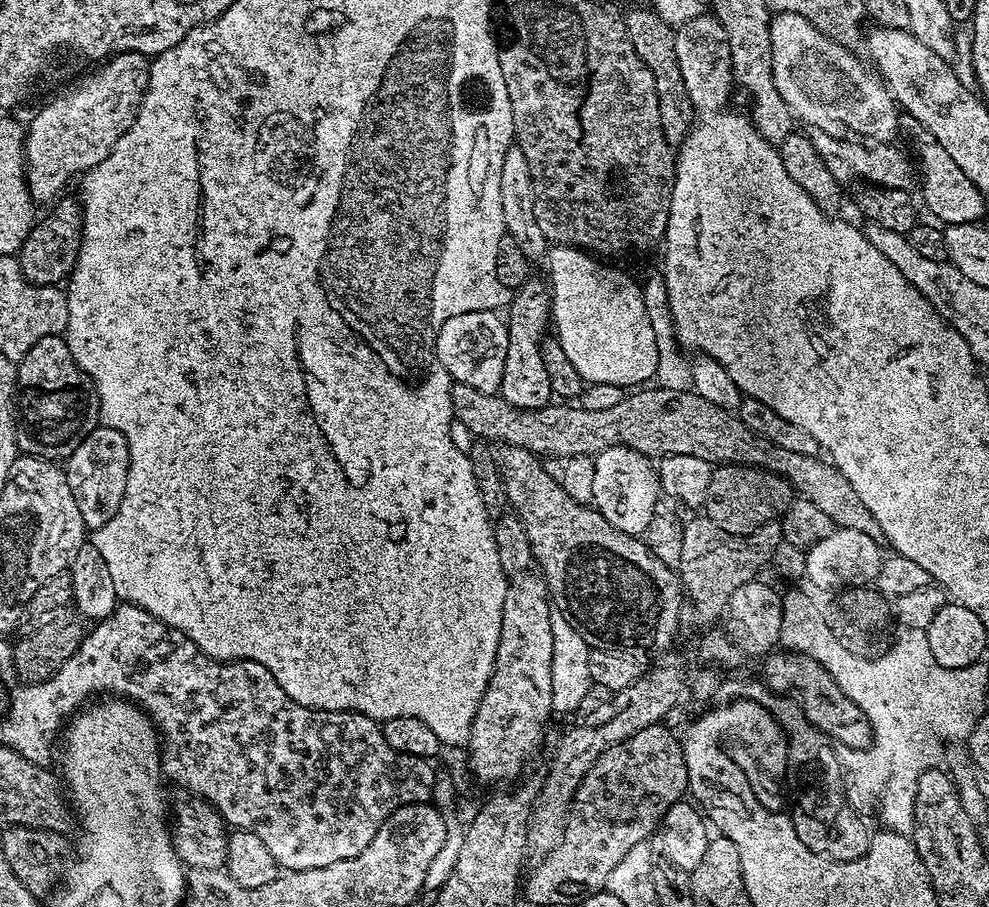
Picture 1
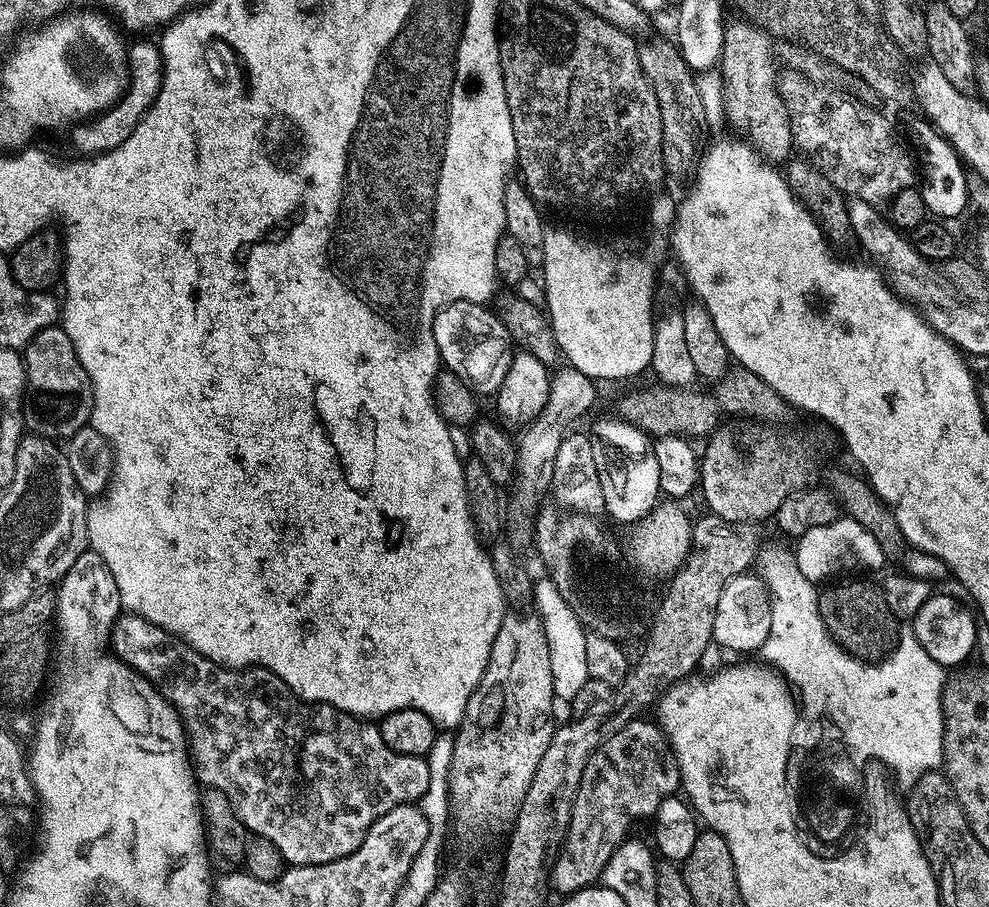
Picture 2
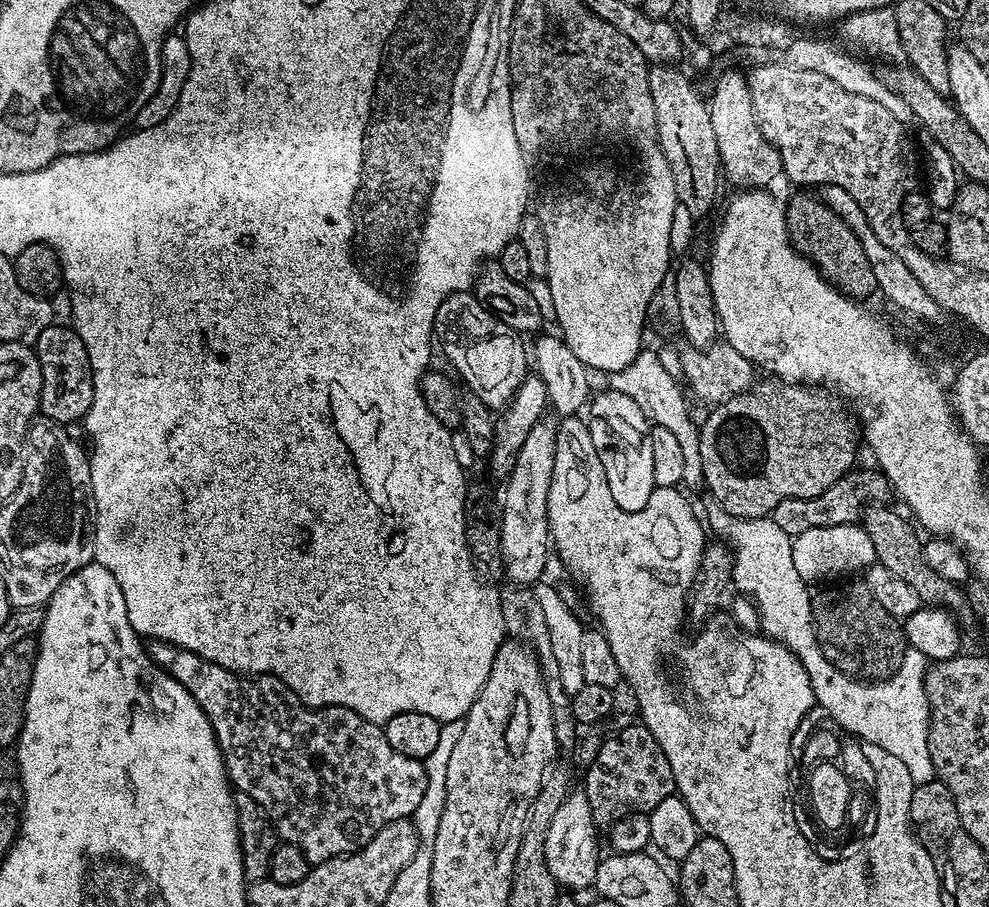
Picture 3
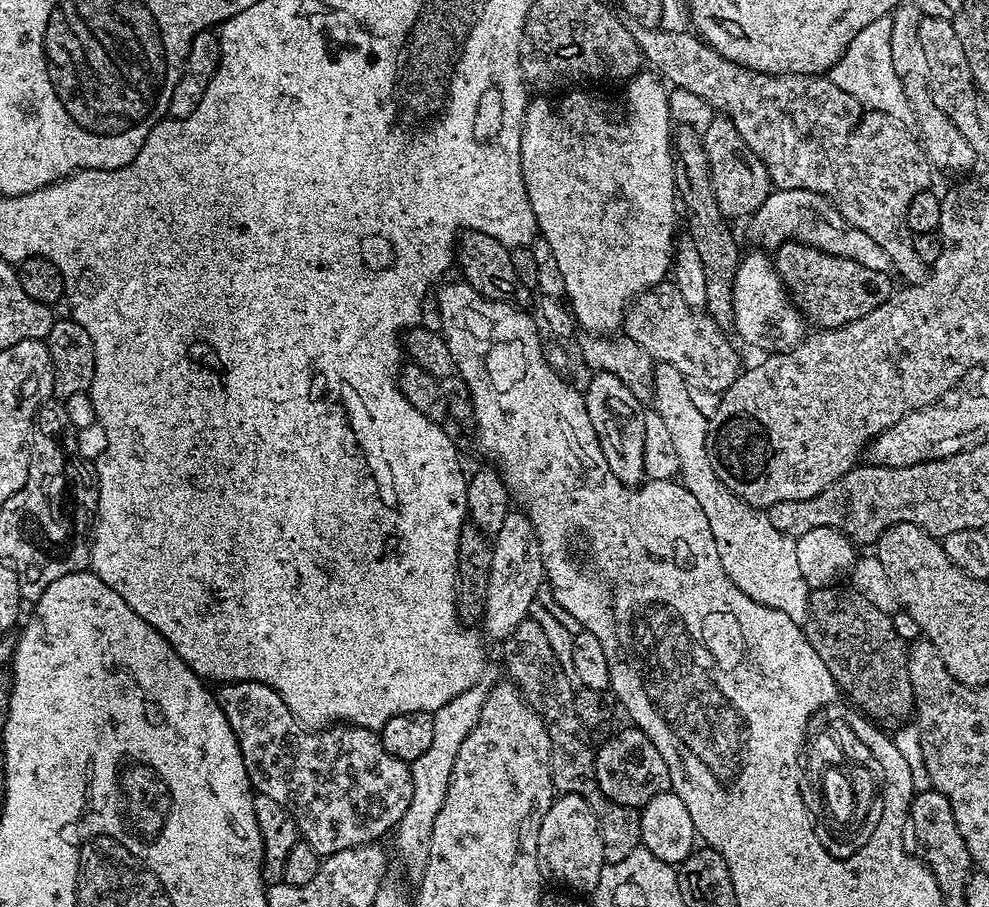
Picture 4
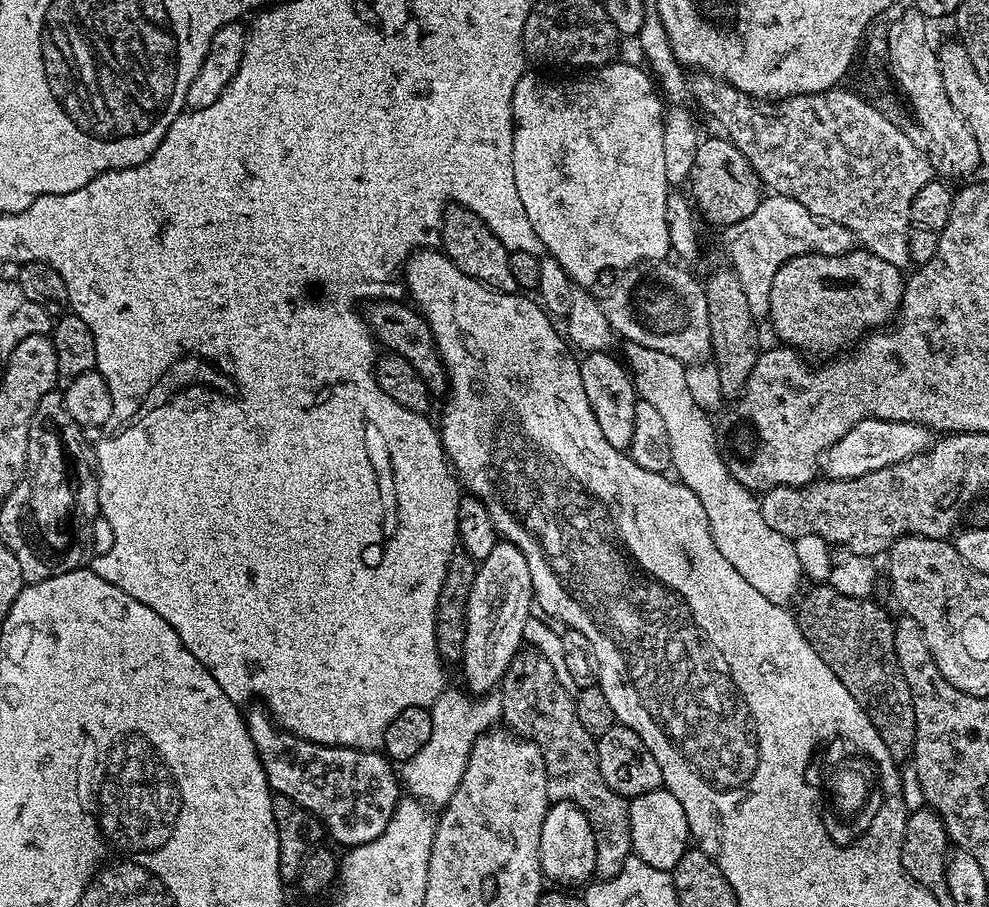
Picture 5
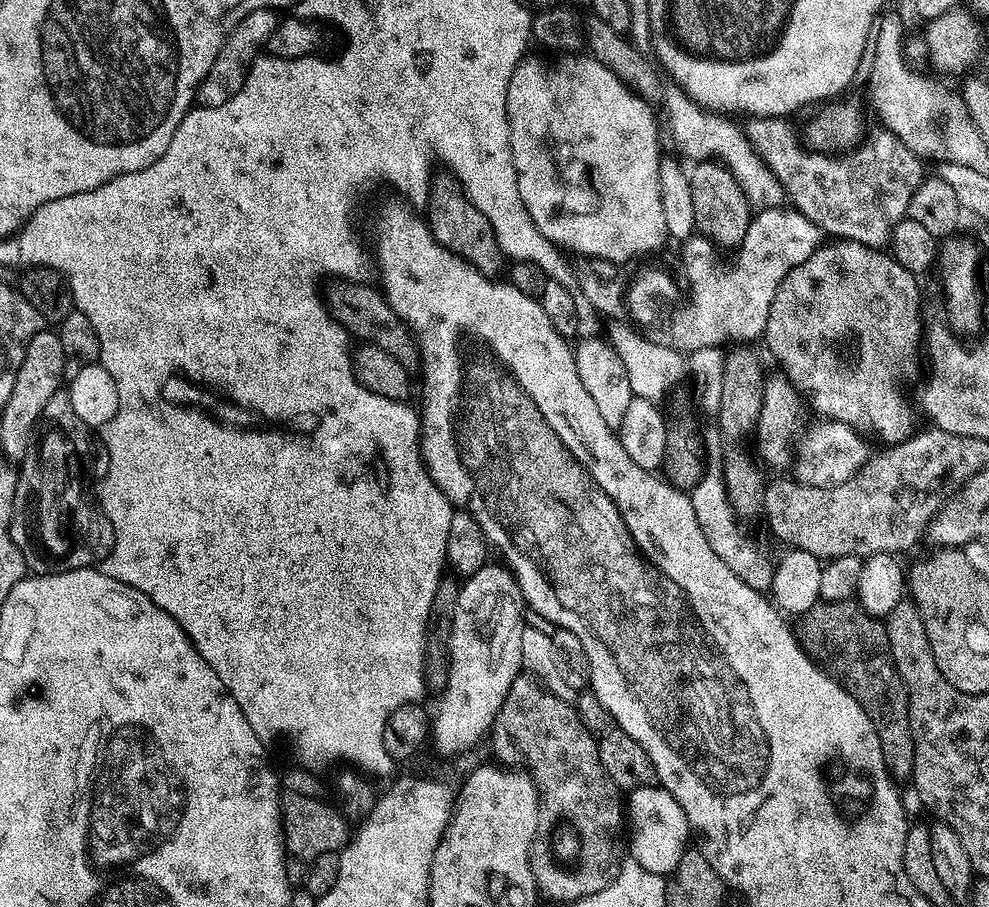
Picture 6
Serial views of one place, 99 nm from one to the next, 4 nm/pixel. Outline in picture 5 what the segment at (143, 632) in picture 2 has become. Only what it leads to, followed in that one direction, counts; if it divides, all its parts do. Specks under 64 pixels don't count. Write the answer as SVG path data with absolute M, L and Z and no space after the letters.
M255 707L246 712L248 729L273 793L290 798L309 816L319 823L321 820L332 835L333 845L345 844L349 850L377 839L402 797L393 761L380 750L339 748L303 740L280 727L263 707Z

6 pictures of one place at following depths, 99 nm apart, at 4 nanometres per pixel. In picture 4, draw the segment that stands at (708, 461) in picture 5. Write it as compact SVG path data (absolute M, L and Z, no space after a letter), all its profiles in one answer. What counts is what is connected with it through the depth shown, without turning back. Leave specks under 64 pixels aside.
M657 363L653 370L653 388L651 407L666 422L666 426L674 441L674 447L678 450L678 466L680 474L679 483L684 485L685 492L691 494L692 499L698 502L700 514L706 518L708 532L714 534L716 543L716 556L722 558L724 573L730 574L734 586L742 590L754 602L770 606L774 610L782 610L782 614L790 614L794 621L803 621L804 615L808 613L808 594L810 587L803 580L802 573L798 570L796 541L791 536L782 534L777 530L768 517L767 511L755 508L738 498L727 488L722 486L718 474L714 474L714 466L710 466L710 458L706 455L706 430L708 429L708 416L706 412L696 405L693 389L688 380L675 366Z

